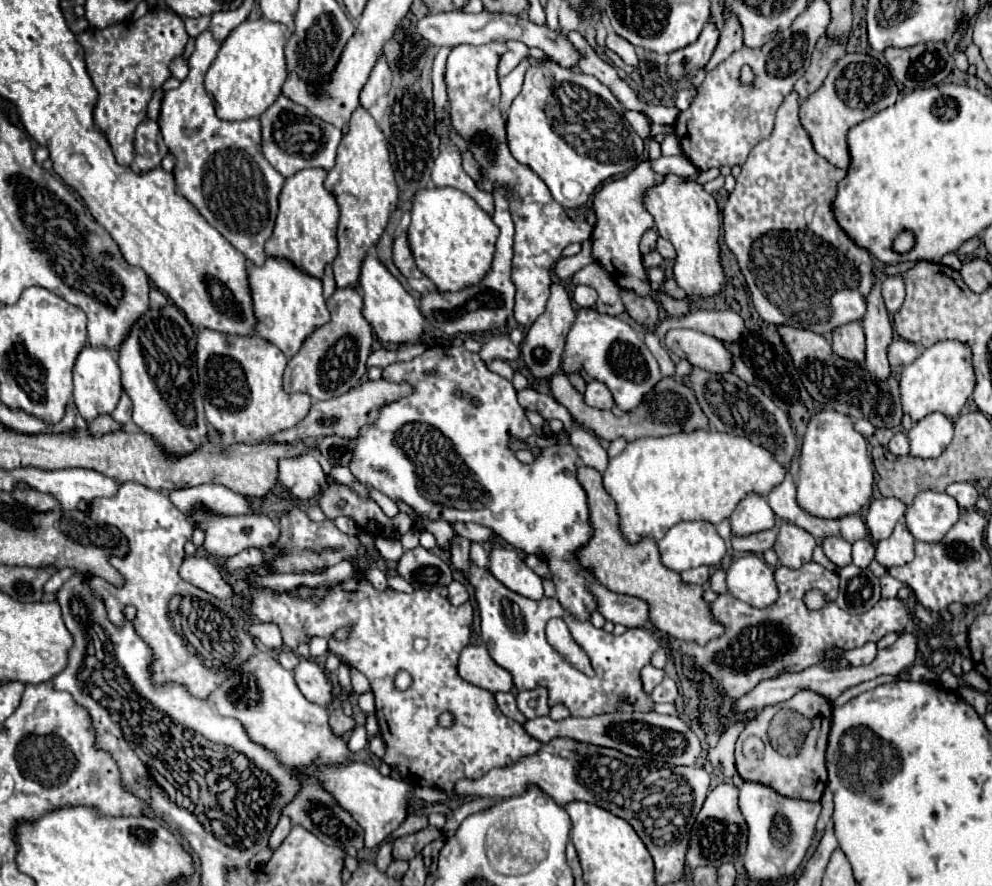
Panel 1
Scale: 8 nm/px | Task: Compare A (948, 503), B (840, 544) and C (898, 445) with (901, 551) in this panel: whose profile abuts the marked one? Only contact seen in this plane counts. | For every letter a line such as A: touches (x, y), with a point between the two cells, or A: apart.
A: touches (909, 530)
B: apart
C: apart

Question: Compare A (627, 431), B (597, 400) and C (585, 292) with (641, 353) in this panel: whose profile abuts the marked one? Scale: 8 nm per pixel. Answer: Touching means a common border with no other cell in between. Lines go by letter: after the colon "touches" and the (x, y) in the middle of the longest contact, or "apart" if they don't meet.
A: touches (643, 396)
B: touches (608, 390)
C: touches (586, 307)

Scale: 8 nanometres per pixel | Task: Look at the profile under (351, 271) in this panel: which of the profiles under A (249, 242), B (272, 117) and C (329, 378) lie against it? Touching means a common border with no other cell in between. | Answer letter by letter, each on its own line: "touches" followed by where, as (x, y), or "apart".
A: apart
B: touches (336, 152)
C: touches (346, 286)

